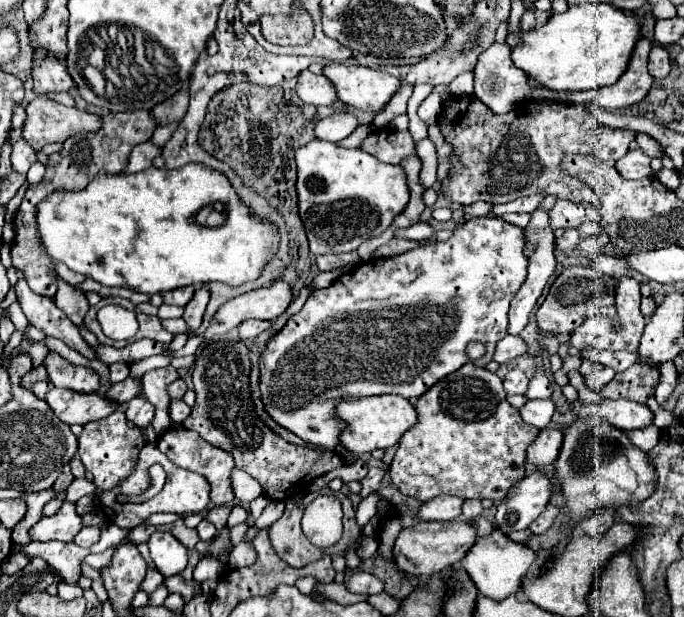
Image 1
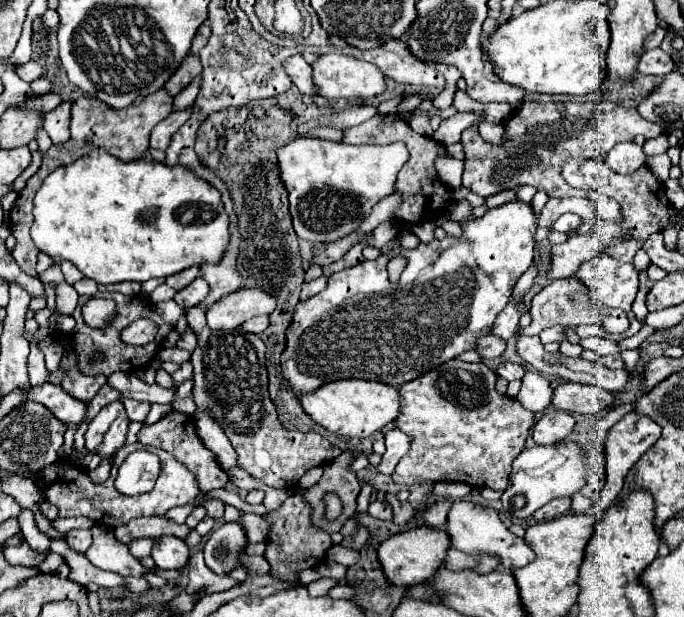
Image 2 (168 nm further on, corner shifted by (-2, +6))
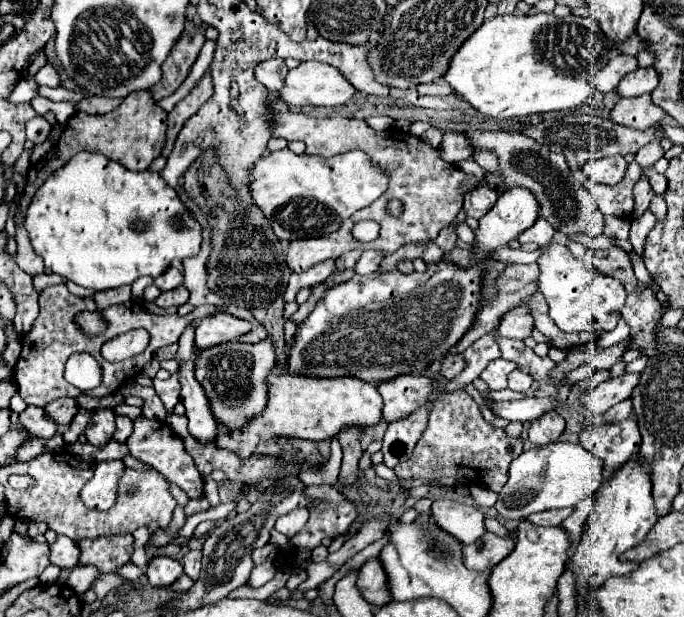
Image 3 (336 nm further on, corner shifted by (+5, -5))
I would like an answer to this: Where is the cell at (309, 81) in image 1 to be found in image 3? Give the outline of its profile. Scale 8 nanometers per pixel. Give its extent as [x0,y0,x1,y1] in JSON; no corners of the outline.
[255,58,289,92]

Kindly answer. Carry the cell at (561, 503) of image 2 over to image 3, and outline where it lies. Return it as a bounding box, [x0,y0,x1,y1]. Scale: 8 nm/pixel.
[529,508,573,526]

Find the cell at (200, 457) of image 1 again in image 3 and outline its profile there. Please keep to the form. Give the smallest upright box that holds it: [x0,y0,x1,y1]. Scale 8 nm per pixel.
[125,418,203,498]

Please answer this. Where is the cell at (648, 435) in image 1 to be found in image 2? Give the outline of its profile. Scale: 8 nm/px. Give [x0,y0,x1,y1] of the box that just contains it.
[596,411,660,509]

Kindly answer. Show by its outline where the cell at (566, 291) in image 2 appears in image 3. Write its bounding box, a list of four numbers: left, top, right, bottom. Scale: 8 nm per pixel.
[497,306,533,340]

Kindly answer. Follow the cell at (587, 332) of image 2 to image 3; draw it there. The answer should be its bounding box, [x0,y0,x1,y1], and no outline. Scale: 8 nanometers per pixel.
[537,238,625,332]

